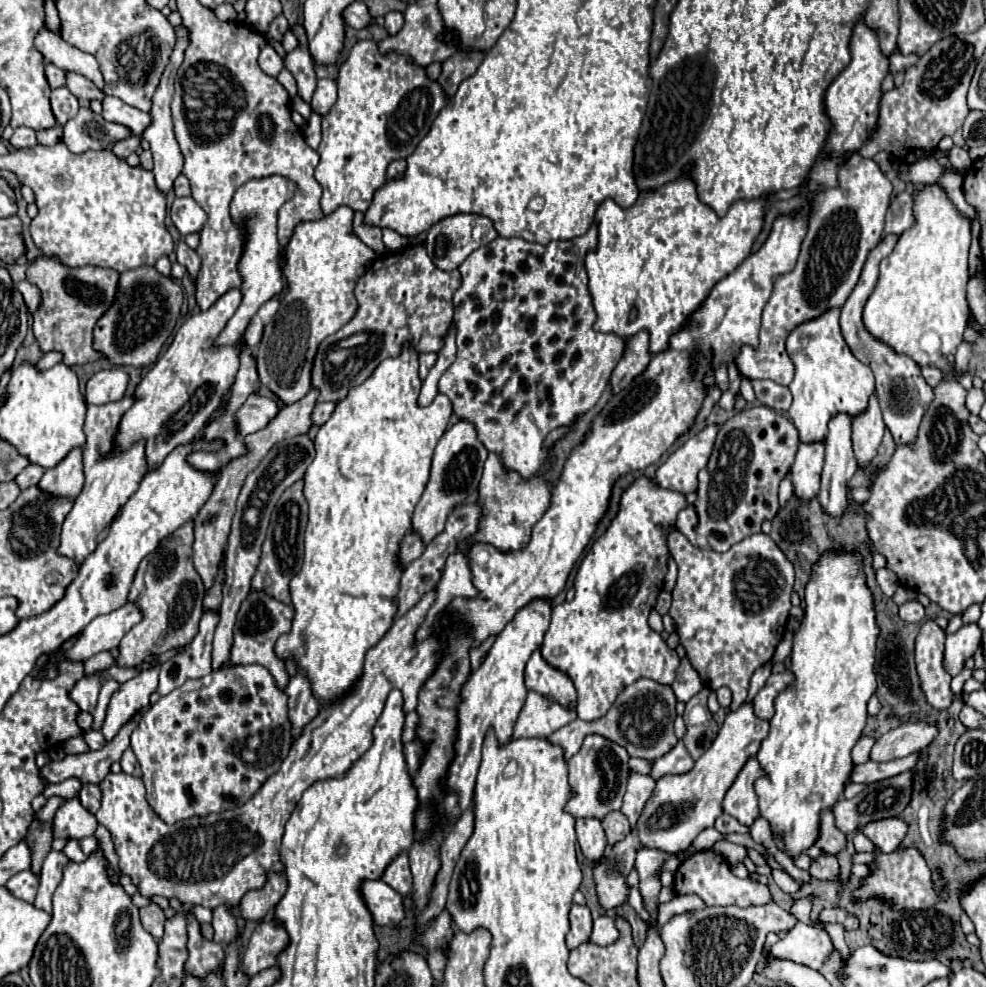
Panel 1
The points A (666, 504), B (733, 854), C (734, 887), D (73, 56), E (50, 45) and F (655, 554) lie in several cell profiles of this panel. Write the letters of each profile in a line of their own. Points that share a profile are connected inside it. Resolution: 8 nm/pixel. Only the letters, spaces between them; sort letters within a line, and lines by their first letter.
A F
B
C
D E

